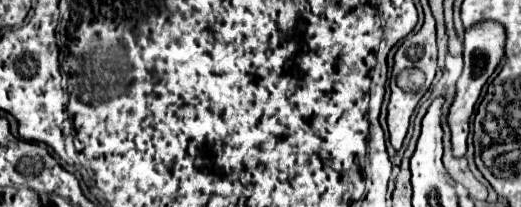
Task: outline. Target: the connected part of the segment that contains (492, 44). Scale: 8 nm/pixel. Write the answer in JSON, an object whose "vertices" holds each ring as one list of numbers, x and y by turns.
{"vertices":[[482,22,478,26,472,26,470,30,466,30,466,38,464,38,464,70,462,76,456,82,456,94,454,94,454,102,450,106,448,112,448,126,452,132,452,156,460,158,466,154,466,138,468,138,468,122,470,116,474,112,474,104,480,96,482,86,488,82,488,78,492,76,492,72,496,70,500,58,502,58,502,50,504,50,504,28,496,22]]}

